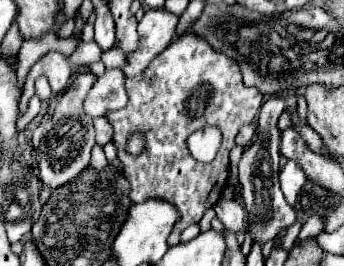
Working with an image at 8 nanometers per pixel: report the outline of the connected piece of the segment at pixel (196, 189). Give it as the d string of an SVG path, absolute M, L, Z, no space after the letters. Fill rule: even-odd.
M193 31L175 39L149 63L141 77L127 79L125 89L129 95L127 107L107 113L115 131L113 143L117 145L117 157L131 183L133 203L157 197L179 207L181 221L173 235L169 235L169 245L177 245L179 233L187 225L199 223L205 211L219 201L229 179L229 151L235 147L235 135L257 117L263 95L243 85L235 59L221 55L205 39L193 35ZM207 125L219 127L223 141L211 163L199 163L187 149L187 137ZM135 131L145 135L145 149L139 155L129 155L125 147Z

